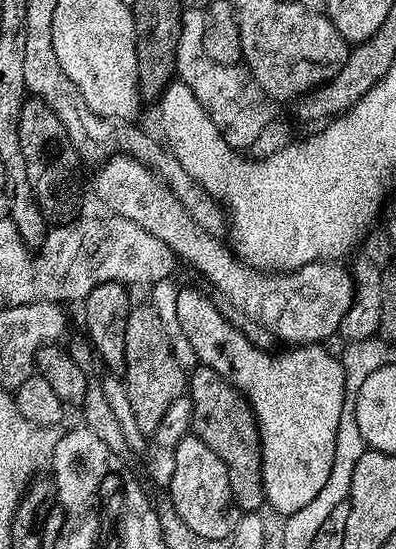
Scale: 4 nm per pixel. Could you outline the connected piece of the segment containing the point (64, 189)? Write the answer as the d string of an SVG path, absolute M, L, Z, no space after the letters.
M35 98L25 99L18 124L18 142L22 146L22 158L26 158L30 186L36 191L36 201L45 217L52 222L71 221L77 215L76 207L80 204L80 180L76 177L76 167L81 167L82 161L58 114L54 114L46 102Z

